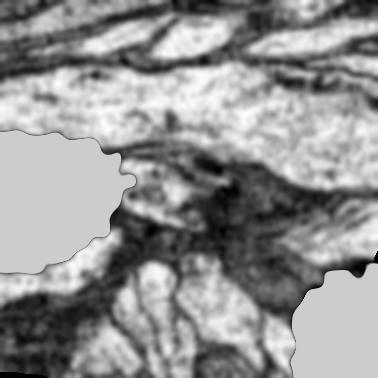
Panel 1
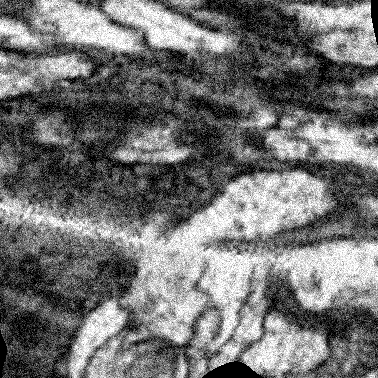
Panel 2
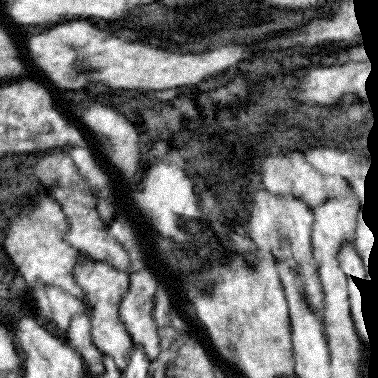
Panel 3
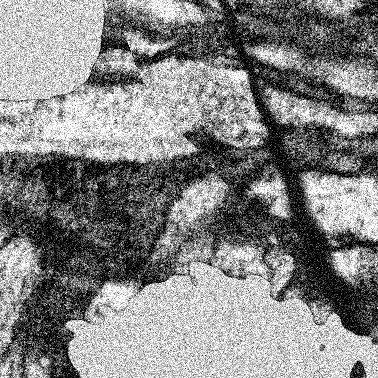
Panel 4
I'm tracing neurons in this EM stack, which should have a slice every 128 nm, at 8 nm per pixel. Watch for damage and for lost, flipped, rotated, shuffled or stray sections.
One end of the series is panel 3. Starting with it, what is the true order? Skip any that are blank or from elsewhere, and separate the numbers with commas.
3, 4, 2, 1

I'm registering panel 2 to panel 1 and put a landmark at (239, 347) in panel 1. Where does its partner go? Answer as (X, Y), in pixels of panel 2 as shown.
(124, 359)

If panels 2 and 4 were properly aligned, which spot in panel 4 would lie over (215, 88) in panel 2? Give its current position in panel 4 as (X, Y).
(242, 79)

